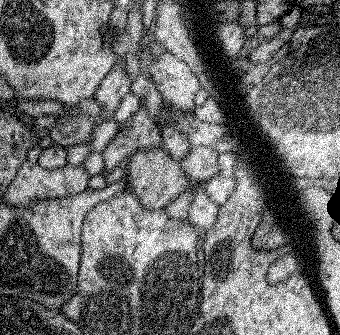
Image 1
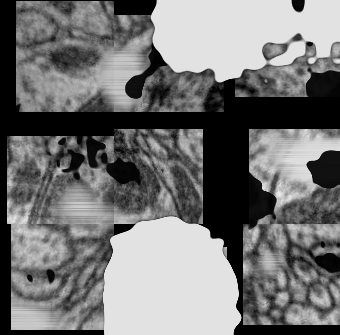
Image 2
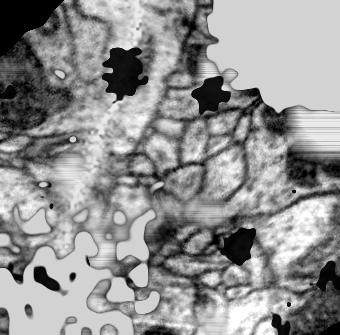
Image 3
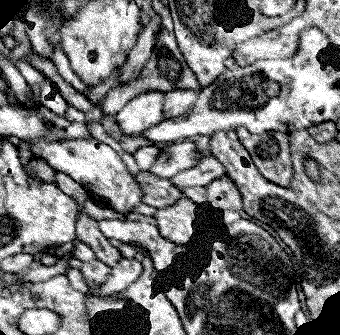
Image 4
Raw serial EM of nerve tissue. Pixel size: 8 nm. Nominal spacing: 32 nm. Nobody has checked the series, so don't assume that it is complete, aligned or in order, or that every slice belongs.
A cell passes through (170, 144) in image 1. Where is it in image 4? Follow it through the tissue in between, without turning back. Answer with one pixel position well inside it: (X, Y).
(159, 194)

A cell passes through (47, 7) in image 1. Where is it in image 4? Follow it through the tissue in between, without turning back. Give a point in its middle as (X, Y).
(30, 214)

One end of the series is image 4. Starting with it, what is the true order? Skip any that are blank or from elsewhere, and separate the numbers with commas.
4, 3, 2, 1

